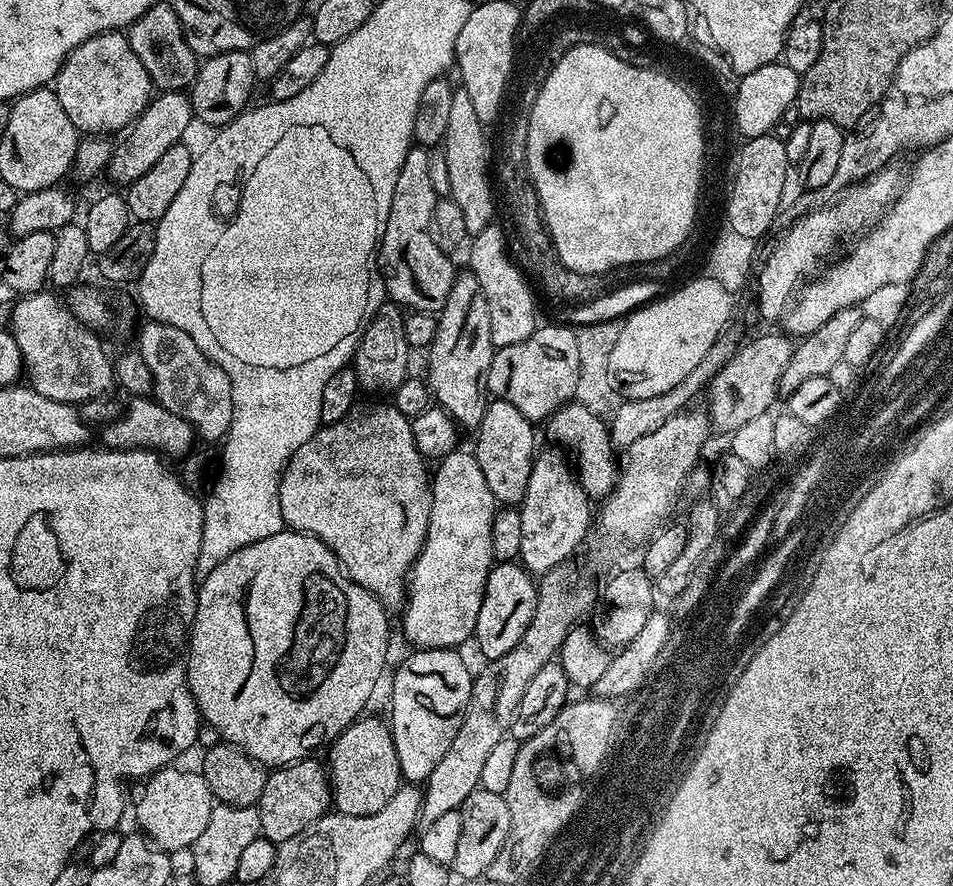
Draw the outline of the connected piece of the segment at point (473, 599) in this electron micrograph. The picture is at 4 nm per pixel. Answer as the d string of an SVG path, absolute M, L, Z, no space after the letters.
M457 450L445 456L430 479L432 513L424 545L408 578L408 599L402 609L404 636L417 649L459 649L473 639L478 610L482 610L486 578L494 563L490 530L498 505L471 451Z

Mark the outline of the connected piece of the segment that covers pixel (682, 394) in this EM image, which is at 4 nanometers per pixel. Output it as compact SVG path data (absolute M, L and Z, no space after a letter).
M721 335L720 339L714 342L714 346L710 346L706 358L702 358L702 362L698 362L698 366L694 366L694 370L690 370L690 374L686 374L686 378L682 378L682 382L678 382L674 390L666 390L666 394L654 394L654 398L624 400L607 421L608 438L612 441L613 449L623 450L630 447L634 442L638 442L638 438L643 438L646 434L654 434L654 430L658 430L658 426L662 426L666 418L672 418L685 411L691 405L688 403L703 388L705 391L711 385L716 373L720 372L724 363L736 353L738 340L728 335Z

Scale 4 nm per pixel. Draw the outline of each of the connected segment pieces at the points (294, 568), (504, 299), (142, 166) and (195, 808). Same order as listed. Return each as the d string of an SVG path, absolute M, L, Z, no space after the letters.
M285 530L270 534L270 538L262 538L262 542L242 546L242 550L230 554L230 558L214 566L214 570L210 570L210 574L199 581L196 593L196 617L192 623L192 635L188 638L188 685L200 707L203 723L214 726L221 741L240 748L247 756L269 770L309 759L315 753L312 752L315 748L323 749L359 720L367 709L364 707L375 694L376 683L379 682L380 675L384 672L384 663L388 660L387 615L389 616L389 613L380 603L380 599L370 590L355 584L340 567L336 555L317 536Z
M493 222L471 237L472 249L468 252L467 267L476 275L486 294L486 306L490 306L490 338L496 348L501 348L514 346L514 342L522 342L522 338L530 338L532 331L538 327L538 319L536 300L532 297L533 285L524 281L526 276L521 269L504 259L503 244L497 229L496 222Z
M187 91L160 92L153 95L144 107L144 113L127 129L124 141L117 143L112 150L112 156L108 160L106 176L109 176L116 184L127 186L133 184L170 146L181 143L185 139L188 127L194 124L192 101Z
M169 766L158 769L154 775L143 781L144 789L136 800L136 820L140 823L139 831L147 836L157 848L163 848L169 854L177 854L183 850L191 849L195 844L198 834L206 830L210 822L210 814L214 807L214 797L210 786L206 786L203 775L199 771L187 772L181 766Z

